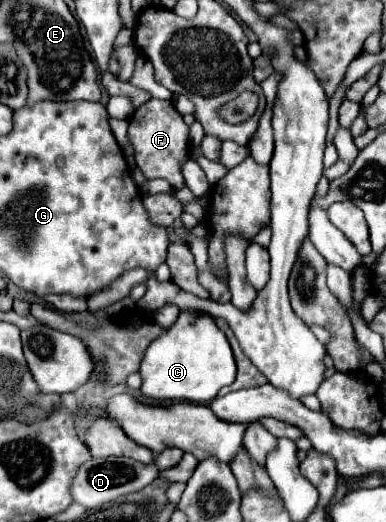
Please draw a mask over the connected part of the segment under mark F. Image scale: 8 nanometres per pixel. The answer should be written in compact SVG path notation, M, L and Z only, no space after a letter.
M149 99L143 103L135 113L133 119L129 119L129 141L135 149L135 161L141 173L147 179L163 177L173 187L183 187L183 175L181 175L181 161L189 157L189 139L187 139L189 127L183 123L179 111L171 101L157 101Z

